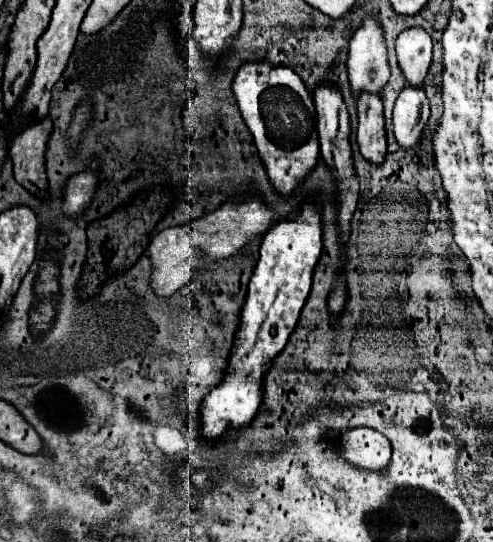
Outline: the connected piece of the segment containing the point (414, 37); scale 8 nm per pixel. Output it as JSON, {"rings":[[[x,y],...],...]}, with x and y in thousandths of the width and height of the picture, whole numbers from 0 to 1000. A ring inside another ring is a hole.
{"rings":[[[828,52],[803,74],[807,122],[836,162],[856,162],[876,114],[876,70],[860,52]]]}

